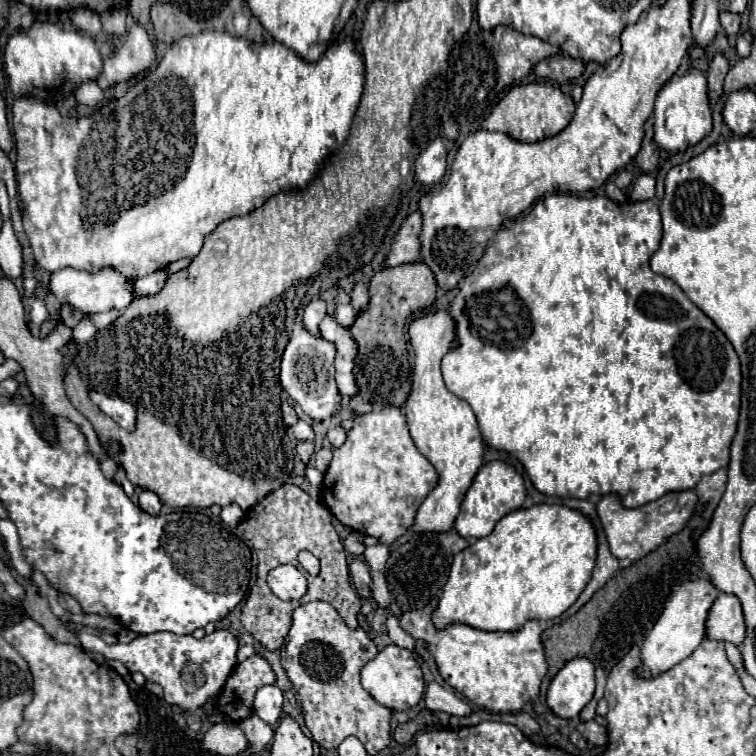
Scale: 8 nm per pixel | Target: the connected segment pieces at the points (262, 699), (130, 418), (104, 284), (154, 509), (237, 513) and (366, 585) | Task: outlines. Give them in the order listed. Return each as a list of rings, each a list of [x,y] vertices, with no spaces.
[[[262,686],[254,698],[254,714],[264,722],[276,726],[282,716],[284,692],[278,686]]]
[[[92,392],[92,402],[112,420],[116,420],[122,428],[132,430],[134,422],[136,422],[136,408],[132,408],[132,404],[128,404],[126,400],[118,398],[118,396],[106,396],[100,392]]]
[[[64,268],[64,270],[52,272],[50,282],[48,282],[48,290],[58,298],[60,304],[70,304],[70,306],[82,310],[84,314],[92,314],[92,312],[124,310],[134,300],[128,284],[130,284],[130,280],[120,276],[120,272],[116,272],[114,268],[104,268],[98,274],[80,272],[74,268]]]
[[[144,490],[144,492],[138,496],[138,506],[140,506],[146,514],[150,514],[150,516],[158,516],[158,514],[160,514],[160,508],[162,508],[160,498],[158,498],[154,492],[148,492],[148,490]]]
[[[226,504],[226,506],[222,506],[222,520],[226,522],[226,524],[230,524],[230,526],[238,526],[240,522],[242,522],[242,518],[244,518],[244,510],[238,506],[238,504]]]
[[[356,558],[352,564],[350,564],[350,572],[352,572],[352,582],[358,590],[358,594],[362,598],[368,598],[370,596],[370,584],[372,584],[372,578],[370,578],[370,570],[366,566],[364,560]]]

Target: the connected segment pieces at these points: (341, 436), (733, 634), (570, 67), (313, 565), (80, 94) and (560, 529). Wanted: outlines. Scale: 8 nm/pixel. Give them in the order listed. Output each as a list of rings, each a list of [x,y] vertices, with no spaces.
[[[336,426],[336,428],[332,428],[332,432],[328,432],[326,438],[330,440],[332,448],[340,448],[344,444],[344,440],[346,440],[346,430],[340,428],[340,426]]]
[[[720,594],[710,608],[706,620],[706,634],[712,640],[734,642],[740,646],[746,638],[746,622],[742,614],[742,604],[734,594]]]
[[[550,56],[546,60],[540,60],[534,68],[534,74],[540,76],[540,78],[546,78],[546,80],[552,80],[552,82],[566,82],[568,80],[574,80],[578,78],[580,74],[584,72],[584,64],[578,62],[578,60],[572,60],[572,58],[566,58],[566,56]]]
[[[302,550],[302,552],[298,554],[298,560],[300,560],[302,568],[304,568],[310,576],[316,576],[316,572],[318,572],[318,558],[316,558],[314,554],[310,554],[308,550]]]
[[[92,80],[92,82],[84,82],[76,88],[76,100],[84,106],[96,106],[98,102],[104,100],[104,90]]]
[[[534,504],[530,508],[514,510],[506,514],[488,536],[478,538],[474,544],[454,556],[448,582],[432,620],[438,628],[462,622],[480,630],[512,632],[522,628],[522,624],[528,620],[556,618],[576,602],[588,584],[596,564],[596,548],[598,538],[594,524],[580,510],[564,504]]]

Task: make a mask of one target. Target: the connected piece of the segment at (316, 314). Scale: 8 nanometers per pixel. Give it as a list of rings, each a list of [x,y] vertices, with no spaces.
[[[320,298],[312,300],[312,302],[306,306],[306,310],[304,310],[304,326],[308,328],[308,332],[312,332],[314,336],[320,336],[318,324],[320,324],[320,320],[322,320],[324,316],[326,316],[326,302],[320,300]]]

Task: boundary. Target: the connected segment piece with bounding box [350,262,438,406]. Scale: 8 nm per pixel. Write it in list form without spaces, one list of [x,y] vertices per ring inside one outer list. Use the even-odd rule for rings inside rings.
[[[424,262],[402,264],[396,268],[384,268],[370,280],[370,304],[358,314],[356,322],[350,326],[352,336],[358,340],[360,356],[356,356],[356,382],[360,394],[380,404],[402,406],[410,392],[410,364],[408,364],[408,344],[404,338],[406,320],[414,312],[430,308],[436,300],[436,278],[430,266]]]

